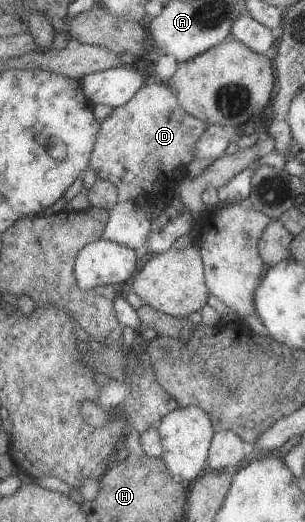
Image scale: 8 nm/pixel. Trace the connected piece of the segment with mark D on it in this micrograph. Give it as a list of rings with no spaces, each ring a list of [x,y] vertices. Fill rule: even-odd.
[[[157,79],[144,82],[135,95],[131,96],[131,99],[113,108],[111,115],[100,124],[88,165],[96,173],[97,178],[106,179],[116,187],[119,202],[134,201],[141,193],[147,199],[149,193],[153,191],[152,183],[160,183],[164,192],[171,189],[175,183],[171,178],[173,169],[178,165],[185,166],[192,160],[192,147],[206,127],[207,124],[189,115],[179,105],[175,94],[165,82]]]

